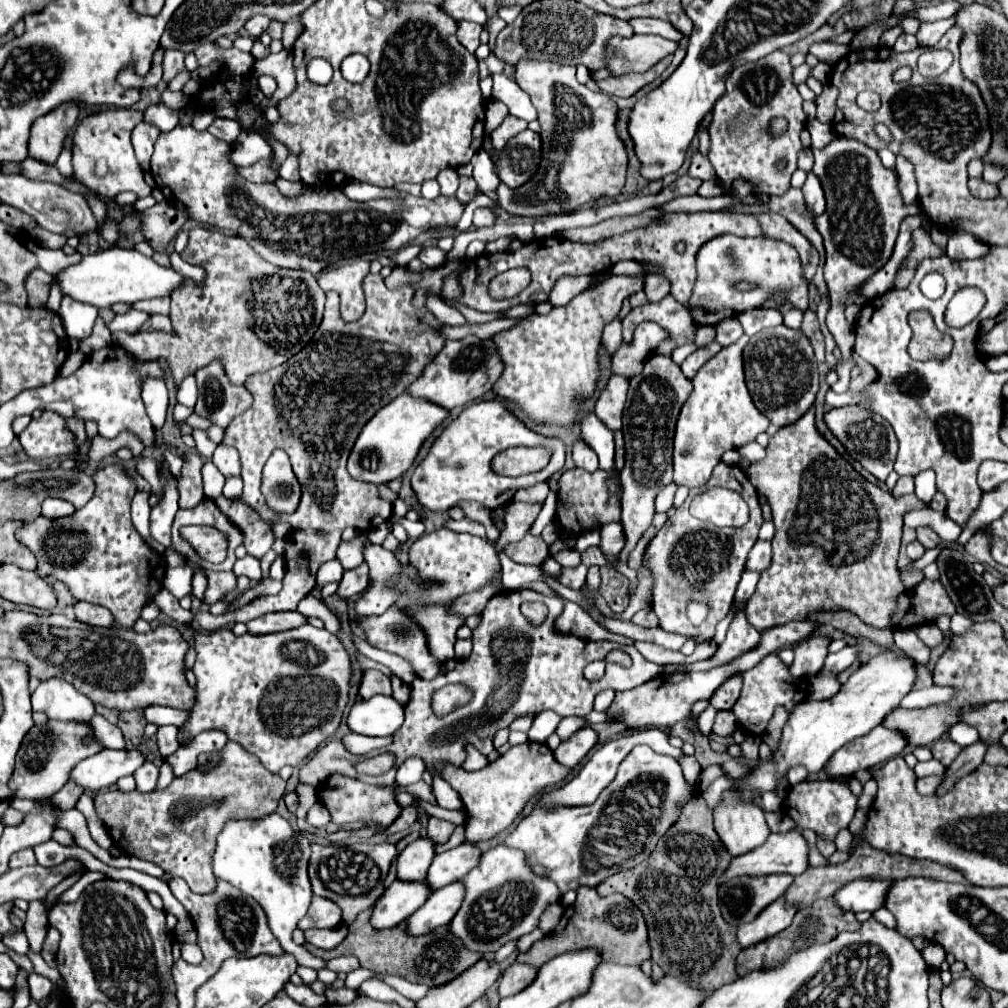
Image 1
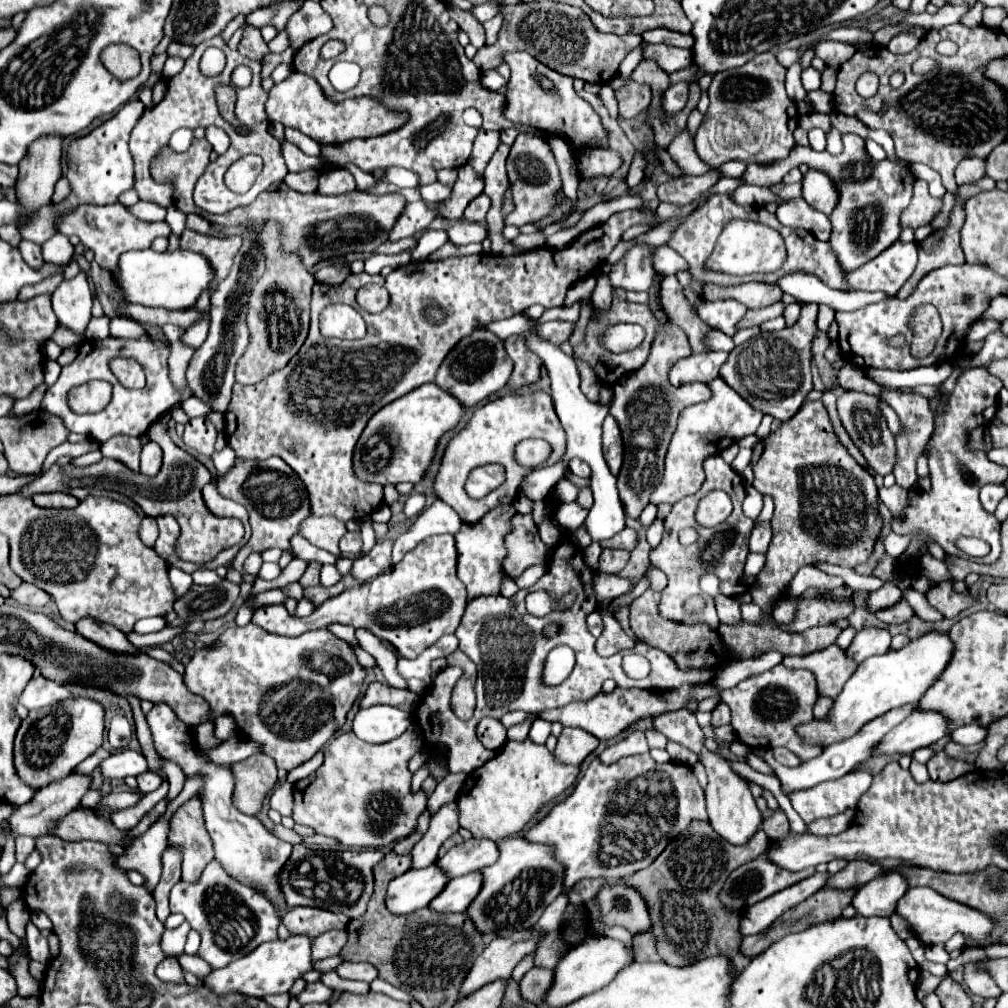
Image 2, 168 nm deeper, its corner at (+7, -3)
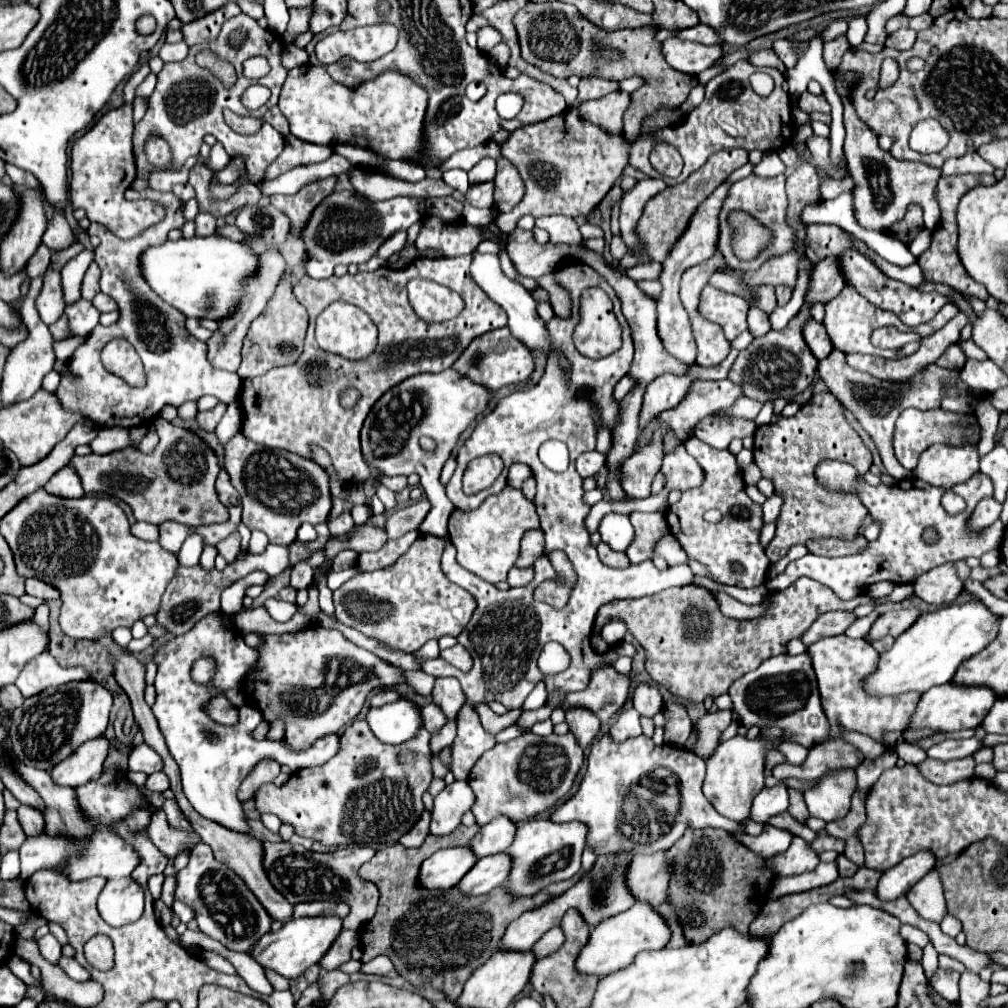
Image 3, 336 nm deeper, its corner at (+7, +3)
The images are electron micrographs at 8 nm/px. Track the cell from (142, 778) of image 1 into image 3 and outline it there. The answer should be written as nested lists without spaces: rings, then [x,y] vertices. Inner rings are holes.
[[[158,772],[158,774],[150,774],[148,780],[146,780],[146,788],[152,790],[152,792],[166,792],[170,788],[170,782],[168,782],[168,776],[164,772]]]

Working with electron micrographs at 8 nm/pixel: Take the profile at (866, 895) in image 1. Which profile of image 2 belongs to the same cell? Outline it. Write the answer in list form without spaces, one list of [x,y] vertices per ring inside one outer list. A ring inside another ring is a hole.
[[[888,874],[870,880],[868,884],[860,886],[852,898],[852,906],[860,916],[882,916],[890,918],[894,914],[896,902],[908,890],[906,878],[900,874]]]

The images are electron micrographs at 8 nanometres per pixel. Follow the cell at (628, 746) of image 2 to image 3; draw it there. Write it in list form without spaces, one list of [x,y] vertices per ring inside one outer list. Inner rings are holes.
[[[628,708],[628,710],[622,710],[616,718],[616,722],[610,726],[610,734],[616,742],[624,742],[626,738],[632,738],[632,736],[640,736],[642,730],[640,730],[640,714],[634,710],[634,708]]]

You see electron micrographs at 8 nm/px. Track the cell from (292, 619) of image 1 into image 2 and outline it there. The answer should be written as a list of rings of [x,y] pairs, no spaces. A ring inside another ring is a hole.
[[[452,534],[428,536],[390,570],[358,588],[350,588],[336,598],[328,598],[310,616],[296,618],[284,606],[260,608],[252,616],[252,624],[270,634],[300,636],[308,630],[326,628],[332,622],[364,626],[382,640],[390,640],[402,658],[418,658],[444,634],[456,632],[464,614],[464,584],[456,576],[458,552]]]

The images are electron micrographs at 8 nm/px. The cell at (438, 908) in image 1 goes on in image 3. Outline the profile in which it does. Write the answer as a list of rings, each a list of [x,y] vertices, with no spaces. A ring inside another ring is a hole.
[[[492,854],[486,858],[480,858],[478,864],[458,882],[466,894],[488,894],[496,886],[502,886],[502,882],[508,880],[512,870],[512,858],[502,854]]]

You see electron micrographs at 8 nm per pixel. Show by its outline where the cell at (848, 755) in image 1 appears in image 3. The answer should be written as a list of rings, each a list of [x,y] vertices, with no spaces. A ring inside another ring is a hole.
[[[948,682],[946,686],[934,686],[934,690],[928,690],[922,694],[918,708],[914,712],[914,718],[910,722],[910,728],[932,728],[942,732],[954,732],[954,730],[966,730],[980,726],[982,718],[990,712],[998,696],[988,686],[962,686]]]

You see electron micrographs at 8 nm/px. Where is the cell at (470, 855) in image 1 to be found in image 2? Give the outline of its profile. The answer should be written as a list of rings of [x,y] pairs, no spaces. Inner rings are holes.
[[[470,838],[452,850],[448,850],[442,858],[436,860],[436,866],[448,876],[458,878],[470,872],[476,872],[484,866],[494,864],[498,860],[498,846],[492,840]]]

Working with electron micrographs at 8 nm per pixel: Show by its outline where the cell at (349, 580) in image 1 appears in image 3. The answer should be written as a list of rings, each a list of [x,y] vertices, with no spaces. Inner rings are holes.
[[[420,498],[418,502],[392,512],[386,522],[388,538],[400,538],[402,534],[406,534],[406,530],[418,530],[418,526],[422,524],[426,514],[430,512],[430,506],[432,504],[428,498]]]

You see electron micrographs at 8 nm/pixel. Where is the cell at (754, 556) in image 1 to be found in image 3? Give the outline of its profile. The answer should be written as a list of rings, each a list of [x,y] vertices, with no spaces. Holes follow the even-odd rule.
[[[774,492],[774,494],[762,504],[762,508],[764,508],[764,524],[768,524],[768,522],[772,522],[772,520],[778,518],[780,506],[782,506],[782,496],[780,496],[778,492]]]

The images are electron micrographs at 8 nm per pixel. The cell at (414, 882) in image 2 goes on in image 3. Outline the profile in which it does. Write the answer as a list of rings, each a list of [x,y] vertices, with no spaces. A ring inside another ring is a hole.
[[[454,846],[434,852],[420,870],[420,882],[426,888],[450,888],[456,886],[462,876],[478,862],[470,846]]]

